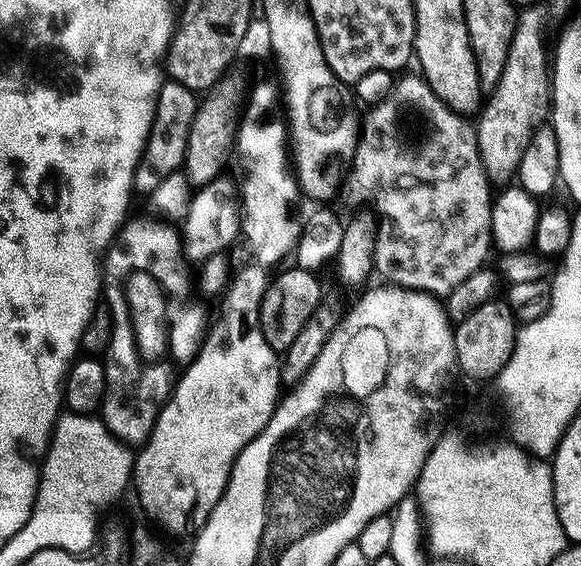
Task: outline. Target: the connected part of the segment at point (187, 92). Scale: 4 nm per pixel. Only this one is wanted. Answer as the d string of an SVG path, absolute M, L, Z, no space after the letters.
M172 80L162 81L155 104L151 132L147 136L145 151L141 154L141 162L137 165L133 177L133 189L138 195L152 195L167 176L178 173L184 167L187 140L191 132L191 124L195 120L198 101L198 95L191 88Z

